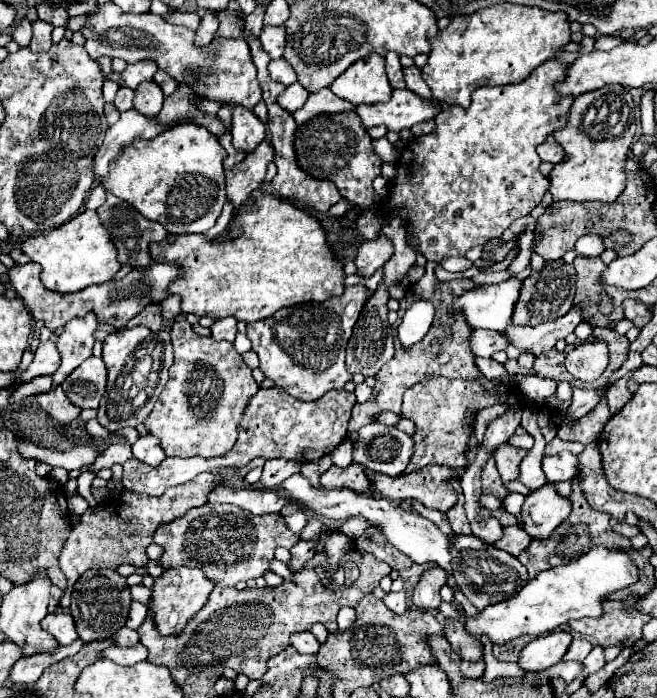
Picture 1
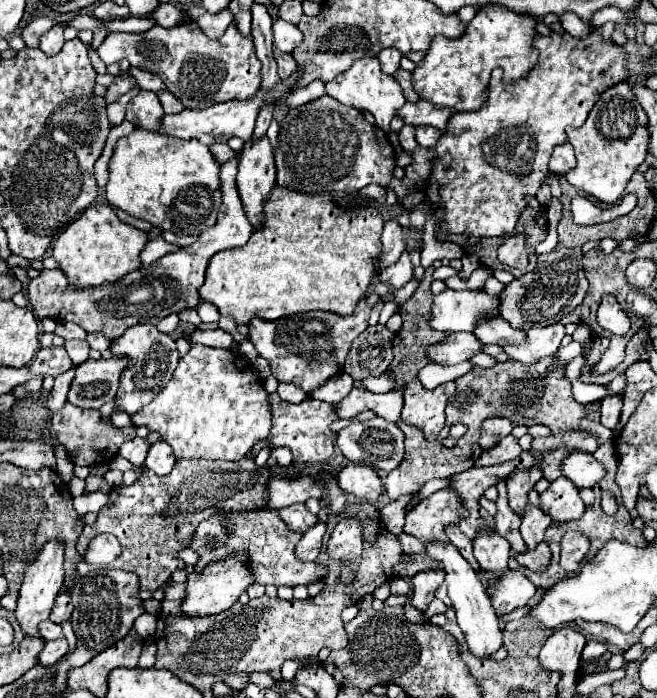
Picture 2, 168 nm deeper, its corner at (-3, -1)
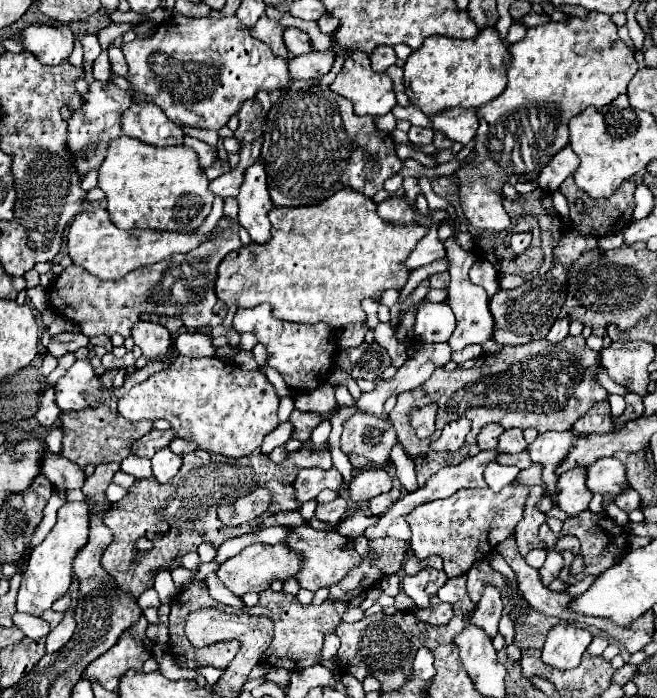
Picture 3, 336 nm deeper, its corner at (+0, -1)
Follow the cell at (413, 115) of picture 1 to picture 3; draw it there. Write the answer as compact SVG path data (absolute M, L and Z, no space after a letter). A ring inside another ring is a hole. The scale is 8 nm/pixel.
M447 109L435 117L431 117L433 129L443 131L445 137L449 137L451 141L459 141L463 145L467 145L473 137L475 131L479 127L477 123L477 109Z

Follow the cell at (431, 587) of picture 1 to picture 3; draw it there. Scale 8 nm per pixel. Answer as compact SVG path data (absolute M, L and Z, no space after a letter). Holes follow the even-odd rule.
M425 567L413 577L405 575L401 581L401 589L413 599L417 607L427 607L429 597L437 595L437 591L445 585L445 581L447 581L447 575L443 571Z

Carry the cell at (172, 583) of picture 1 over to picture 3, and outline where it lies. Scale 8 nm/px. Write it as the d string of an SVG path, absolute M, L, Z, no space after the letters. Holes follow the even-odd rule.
M253 543L253 545L245 547L241 553L237 553L235 557L221 563L217 575L225 583L225 587L229 591L233 591L233 595L241 597L243 593L249 593L249 591L261 593L261 591L269 589L275 579L287 581L287 579L295 577L295 573L299 569L301 569L301 555L295 553L291 547L287 547L285 543L277 543L277 545Z

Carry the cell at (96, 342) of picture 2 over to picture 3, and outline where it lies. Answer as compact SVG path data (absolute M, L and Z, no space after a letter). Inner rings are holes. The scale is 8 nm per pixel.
M63 332L51 337L51 343L47 345L47 351L53 357L61 357L68 352L75 352L81 347L86 347L90 343L90 338L82 333Z

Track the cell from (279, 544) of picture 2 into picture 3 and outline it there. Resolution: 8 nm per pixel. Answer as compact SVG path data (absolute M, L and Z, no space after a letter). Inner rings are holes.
M301 525L295 531L291 531L289 539L285 541L285 545L289 545L291 549L299 551L303 557L303 567L301 571L295 575L295 579L299 581L299 585L303 589L311 589L317 591L321 587L331 587L335 583L339 583L351 569L355 569L361 563L359 553L355 551L355 543L349 537L343 537L339 533L325 533L325 531L315 531L309 525Z

